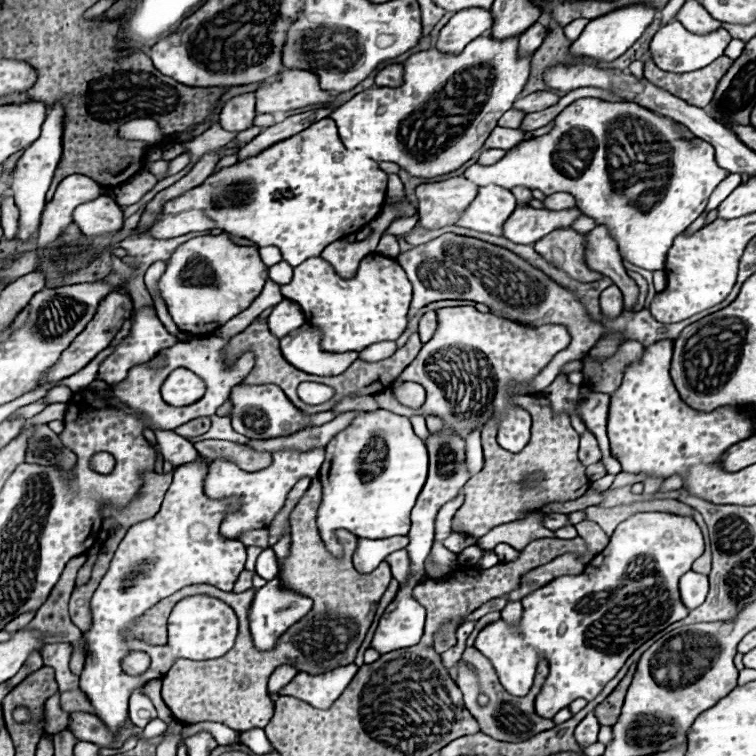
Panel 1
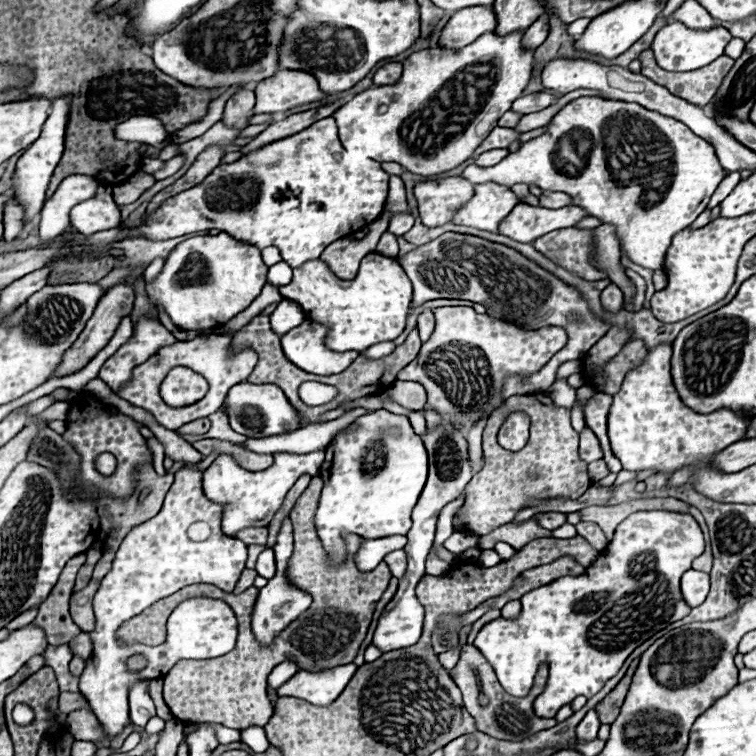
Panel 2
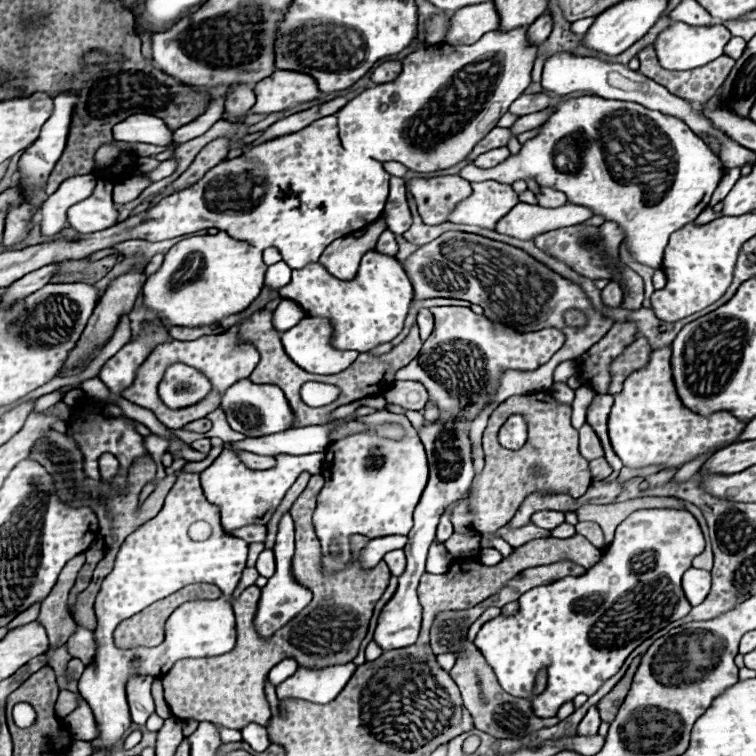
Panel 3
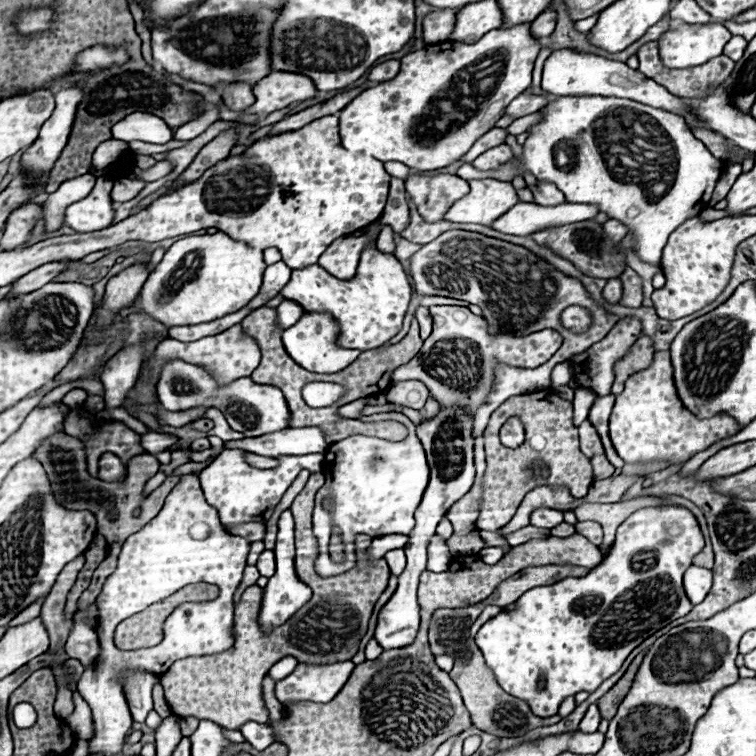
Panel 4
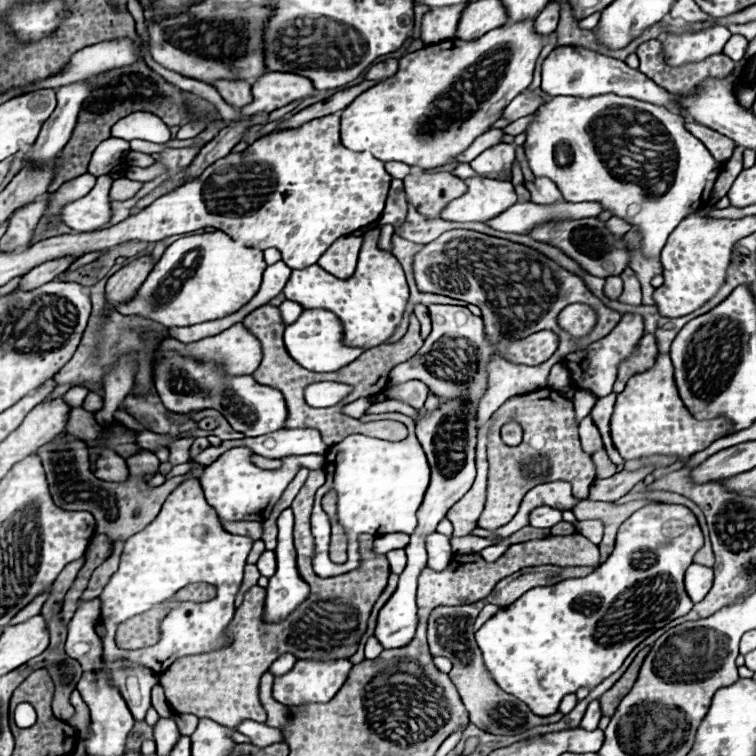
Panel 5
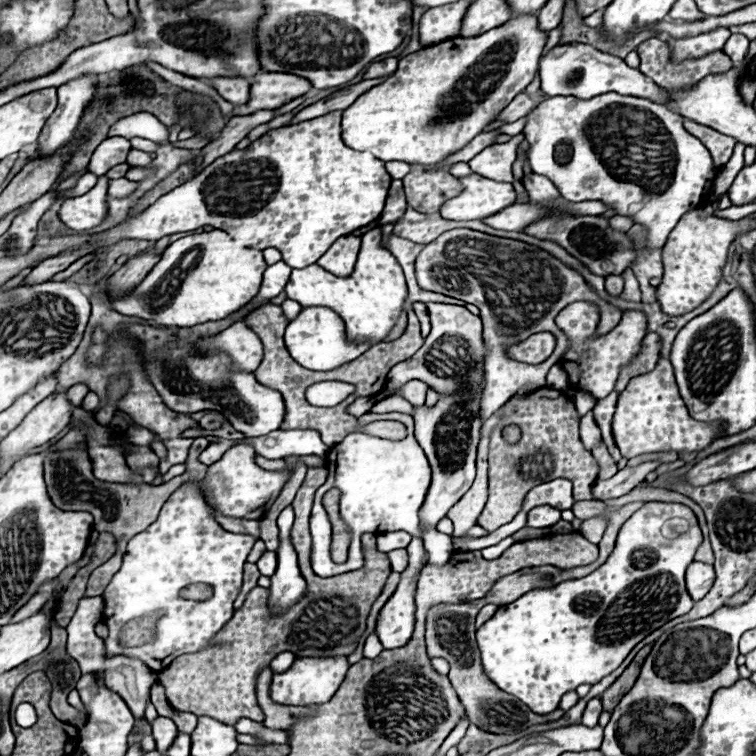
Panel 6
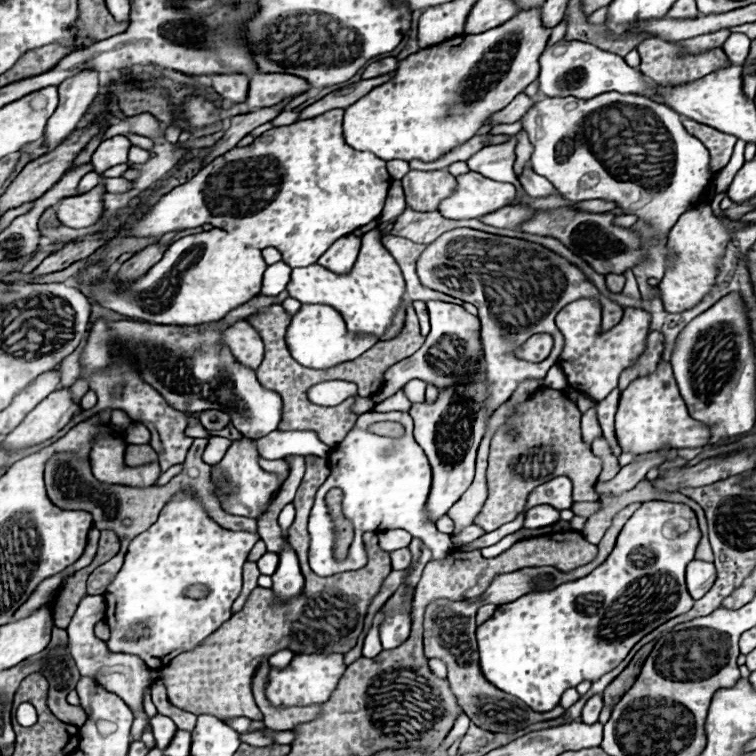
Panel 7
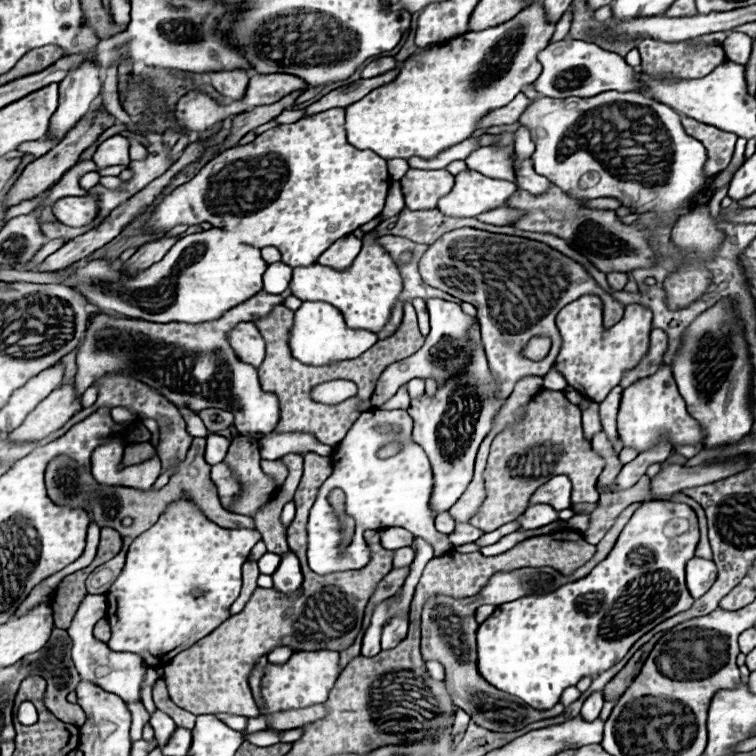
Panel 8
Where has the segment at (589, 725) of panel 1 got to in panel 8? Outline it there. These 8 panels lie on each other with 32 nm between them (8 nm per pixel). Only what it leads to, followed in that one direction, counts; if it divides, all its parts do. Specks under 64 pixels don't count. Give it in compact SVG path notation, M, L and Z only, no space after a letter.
M592 692L592 694L586 698L580 714L584 716L584 720L596 720L596 716L598 716L600 710L602 710L602 706L604 706L604 696L602 696L602 692Z

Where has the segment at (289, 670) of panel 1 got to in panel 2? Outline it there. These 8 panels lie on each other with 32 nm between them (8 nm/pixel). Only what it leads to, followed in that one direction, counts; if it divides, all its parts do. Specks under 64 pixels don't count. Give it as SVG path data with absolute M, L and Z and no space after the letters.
M282 662L282 664L278 664L278 666L270 672L270 676L268 676L268 686L276 690L276 688L280 688L282 682L290 680L296 672L298 672L298 666L296 666L294 662Z

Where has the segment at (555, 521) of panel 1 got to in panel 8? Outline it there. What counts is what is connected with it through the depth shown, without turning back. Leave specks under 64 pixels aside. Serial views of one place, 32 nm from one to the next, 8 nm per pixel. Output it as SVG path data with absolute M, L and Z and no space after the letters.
M534 504L534 506L528 506L526 512L522 516L518 516L518 524L520 524L520 530L534 530L534 528L542 528L550 522L558 520L558 512L548 506L548 504Z

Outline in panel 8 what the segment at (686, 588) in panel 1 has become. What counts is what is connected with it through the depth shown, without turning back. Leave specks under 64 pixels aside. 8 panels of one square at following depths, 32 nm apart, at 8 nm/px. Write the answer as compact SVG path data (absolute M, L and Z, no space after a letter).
M694 556L686 564L686 584L694 598L700 598L716 582L716 564L706 558Z

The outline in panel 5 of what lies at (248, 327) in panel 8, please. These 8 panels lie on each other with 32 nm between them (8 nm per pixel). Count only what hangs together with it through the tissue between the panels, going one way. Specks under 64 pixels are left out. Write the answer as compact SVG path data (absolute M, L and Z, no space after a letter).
M242 322L230 326L228 330L216 334L216 336L210 336L210 338L202 338L198 342L190 342L190 344L182 344L178 340L166 340L162 344L162 350L178 350L182 356L188 356L188 358L194 358L194 360L216 360L222 364L224 372L226 374L232 374L232 376L238 376L238 374L252 374L260 360L262 360L262 346L260 346L260 340L256 340L256 336L252 332L248 332L244 328Z

